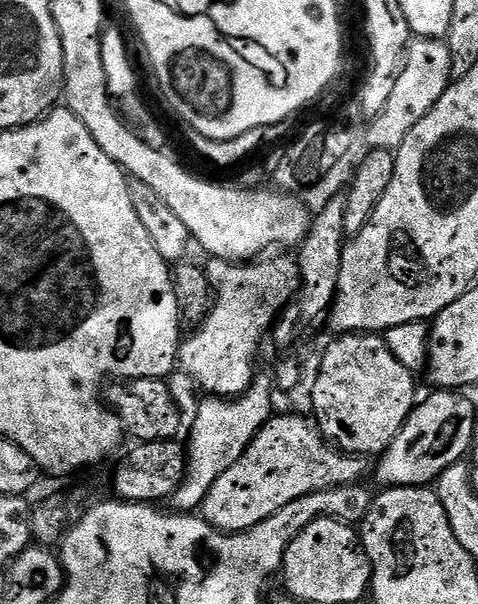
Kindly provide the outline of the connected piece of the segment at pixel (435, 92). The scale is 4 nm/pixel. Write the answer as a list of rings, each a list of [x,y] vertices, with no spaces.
[[[410,35],[405,47],[403,74],[399,74],[399,82],[395,82],[391,98],[387,98],[387,106],[383,106],[378,116],[370,119],[369,125],[365,128],[369,146],[372,149],[400,148],[403,138],[407,138],[407,134],[415,130],[415,125],[423,122],[423,118],[427,118],[431,106],[435,106],[435,102],[443,98],[452,80],[451,50],[448,43],[444,39]]]

